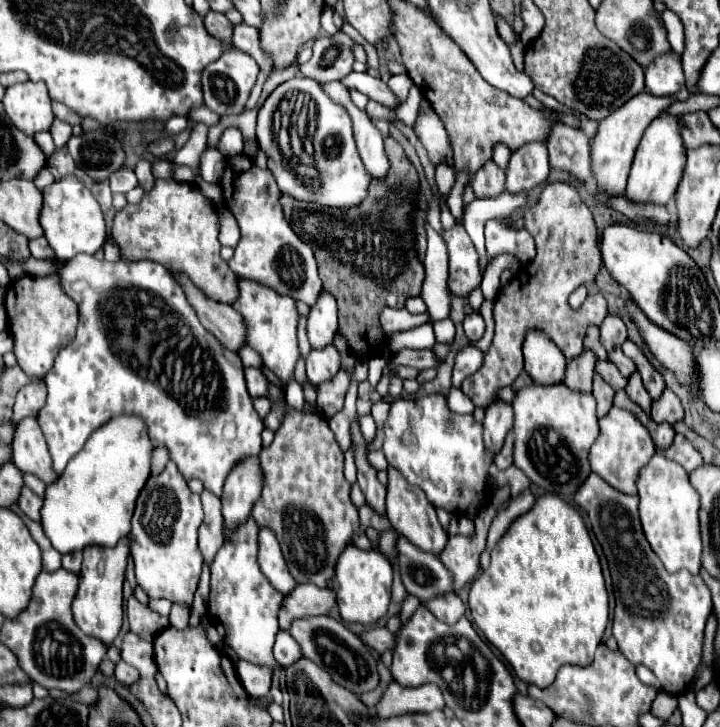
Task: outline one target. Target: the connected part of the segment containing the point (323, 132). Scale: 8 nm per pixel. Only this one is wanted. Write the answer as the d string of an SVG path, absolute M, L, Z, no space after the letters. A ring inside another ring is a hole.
M292 79L282 83L280 87L276 87L272 91L272 95L266 99L266 103L262 105L262 109L258 111L258 127L256 127L256 137L258 137L258 145L260 149L266 153L268 157L268 169L272 171L272 175L276 177L276 183L280 187L280 193L290 195L298 201L308 201L308 203L318 203L324 207L358 207L366 195L368 195L368 187L370 181L374 179L366 169L364 163L358 155L356 149L356 141L352 135L352 121L348 111L334 103L324 91L322 87L312 81L312 79ZM290 91L298 91L310 93L310 97L316 101L318 107L318 127L316 127L316 169L318 169L318 187L306 187L290 169L284 169L284 163L280 161L280 149L276 149L276 139L272 137L272 113L276 111L276 105L284 99L284 93Z

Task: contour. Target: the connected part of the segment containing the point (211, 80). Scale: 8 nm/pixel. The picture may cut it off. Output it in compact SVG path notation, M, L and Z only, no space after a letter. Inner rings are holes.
M230 47L226 49L220 59L216 59L214 63L206 65L202 71L202 93L204 93L204 105L218 113L218 115L240 115L244 109L244 103L256 83L256 77L260 73L260 67L256 65L256 61L252 57L248 57L248 53Z

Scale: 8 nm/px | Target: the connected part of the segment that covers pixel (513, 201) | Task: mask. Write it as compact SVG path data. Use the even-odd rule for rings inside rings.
M504 191L500 197L494 199L474 199L472 203L464 205L464 215L462 215L462 225L468 231L478 255L480 255L480 265L486 267L484 227L488 219L504 219L514 213L514 209L526 205L526 193L512 195Z

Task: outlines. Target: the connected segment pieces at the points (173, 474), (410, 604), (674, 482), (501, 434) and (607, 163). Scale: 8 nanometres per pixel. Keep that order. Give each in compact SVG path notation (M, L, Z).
M168 463L166 469L160 475L152 475L148 483L144 485L138 501L136 511L132 517L132 561L136 569L136 581L152 599L168 599L172 603L192 603L194 591L198 587L198 577L202 569L202 553L198 549L198 527L202 523L202 503L200 495L194 495L180 471L176 469L176 463Z
M408 595L408 599L402 603L402 611L400 611L400 627L406 625L408 617L412 617L412 613L418 609L418 599L414 595Z
M656 453L644 469L638 473L638 513L642 521L644 535L652 547L652 551L660 557L668 573L688 569L690 573L700 571L700 525L698 525L698 509L700 497L696 489L692 489L688 481L688 473L676 465L676 461L668 461L662 453Z
M494 401L488 411L486 411L486 417L482 421L482 429L484 429L484 445L486 449L496 455L500 453L502 445L504 445L504 439L508 435L508 431L512 429L512 423L514 423L514 413L512 413L512 407L508 403L502 403L502 401Z
M642 91L636 97L632 97L632 101L624 103L620 109L616 109L616 113L610 113L606 119L600 121L598 133L596 133L594 141L592 141L592 169L594 169L598 189L602 193L616 195L616 197L624 195L630 165L632 165L636 147L638 147L638 143L642 139L644 129L650 125L652 119L662 115L674 101L676 101L674 95L656 97L656 95L648 93L648 91Z

